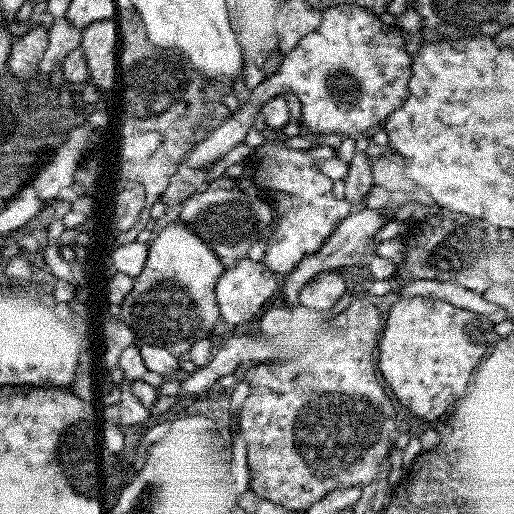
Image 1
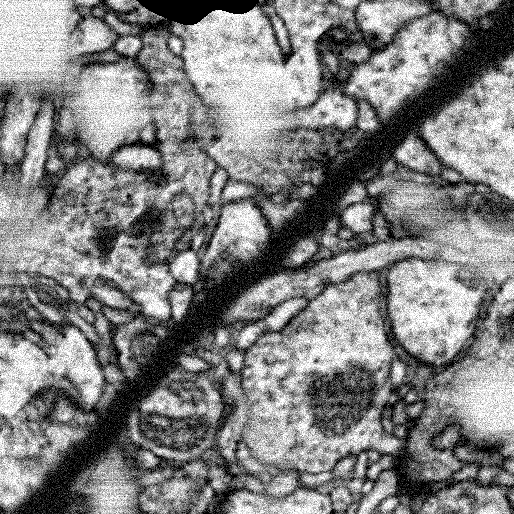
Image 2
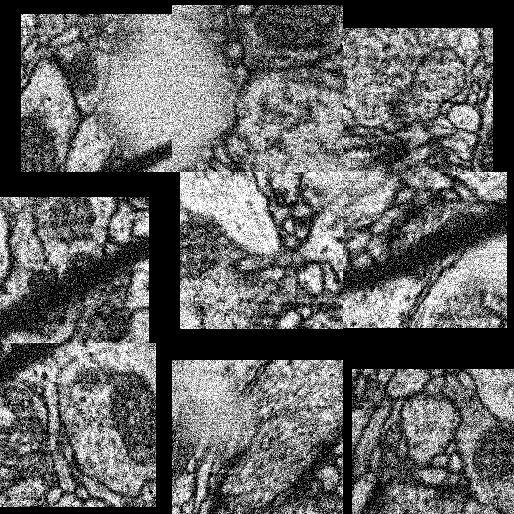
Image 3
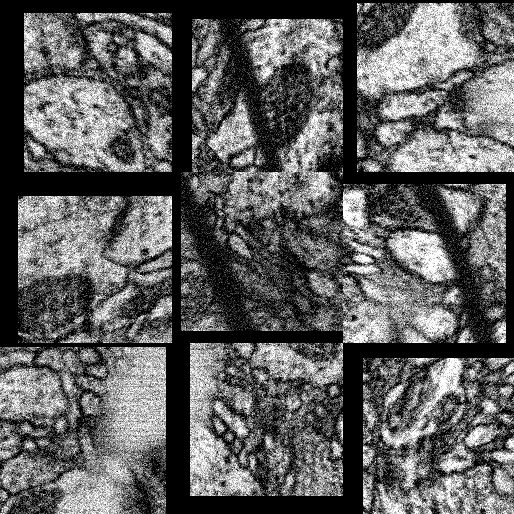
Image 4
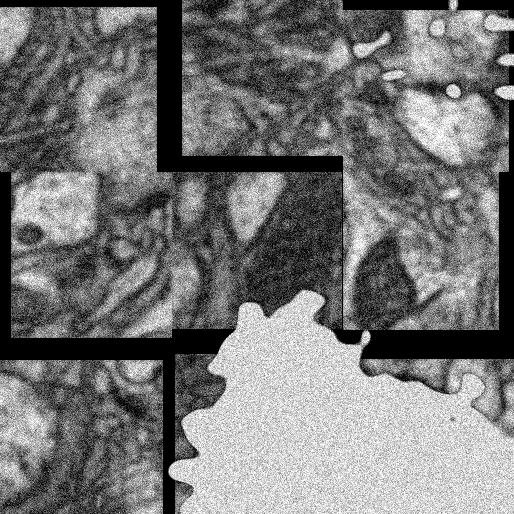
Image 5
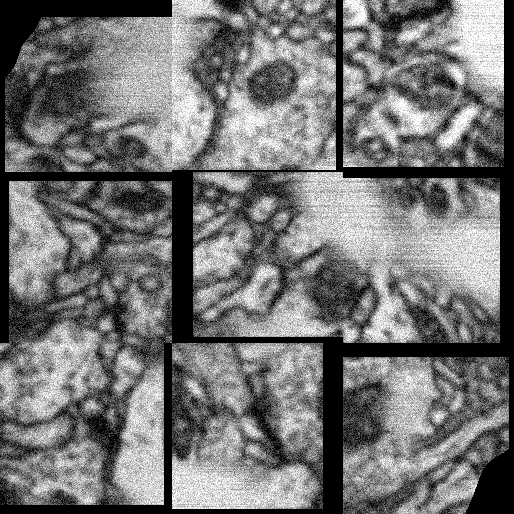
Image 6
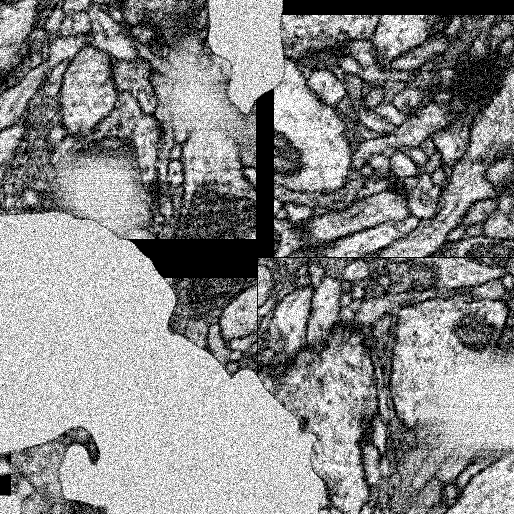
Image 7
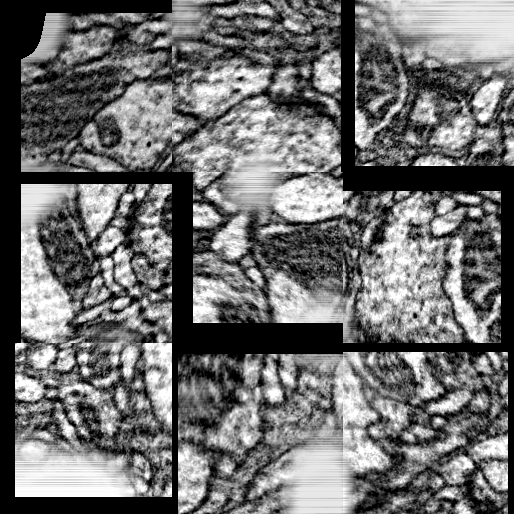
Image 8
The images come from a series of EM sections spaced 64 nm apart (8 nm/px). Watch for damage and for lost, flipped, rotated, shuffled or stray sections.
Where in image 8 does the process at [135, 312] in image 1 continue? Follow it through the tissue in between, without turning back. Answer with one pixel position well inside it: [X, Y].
[307, 265]

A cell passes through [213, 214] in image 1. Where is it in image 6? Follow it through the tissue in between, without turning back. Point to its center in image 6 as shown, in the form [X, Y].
[266, 279]

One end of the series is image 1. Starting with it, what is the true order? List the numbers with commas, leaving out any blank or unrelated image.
1, 3, 2, 6, 4, 5, 8, 7

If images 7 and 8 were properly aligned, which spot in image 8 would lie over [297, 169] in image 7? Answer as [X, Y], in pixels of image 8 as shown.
[218, 293]

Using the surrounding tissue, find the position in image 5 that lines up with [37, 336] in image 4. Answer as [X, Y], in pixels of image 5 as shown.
[350, 20]

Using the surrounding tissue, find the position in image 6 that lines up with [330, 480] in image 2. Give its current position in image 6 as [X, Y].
[314, 28]

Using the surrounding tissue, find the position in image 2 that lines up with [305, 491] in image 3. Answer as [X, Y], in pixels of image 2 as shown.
[471, 487]

